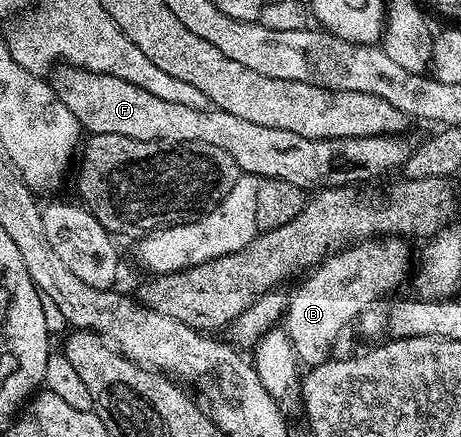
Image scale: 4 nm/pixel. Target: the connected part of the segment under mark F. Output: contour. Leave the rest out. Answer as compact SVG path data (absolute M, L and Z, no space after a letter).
M84 70L65 71L69 72L58 71L52 77L53 89L71 110L71 114L75 114L86 133L95 136L119 134L143 142L203 142L207 146L219 146L219 150L227 150L227 154L235 158L242 173L261 180L291 182L291 186L299 186L303 190L364 185L364 180L385 176L396 168L397 171L404 169L410 154L415 151L414 145L409 145L404 140L406 137L401 134L312 140L303 138L303 134L291 134L291 130L258 126L256 122L247 122L247 118L235 118L235 114L227 114L212 106L191 108L179 106L177 102L163 102L155 98L155 94L111 74Z

